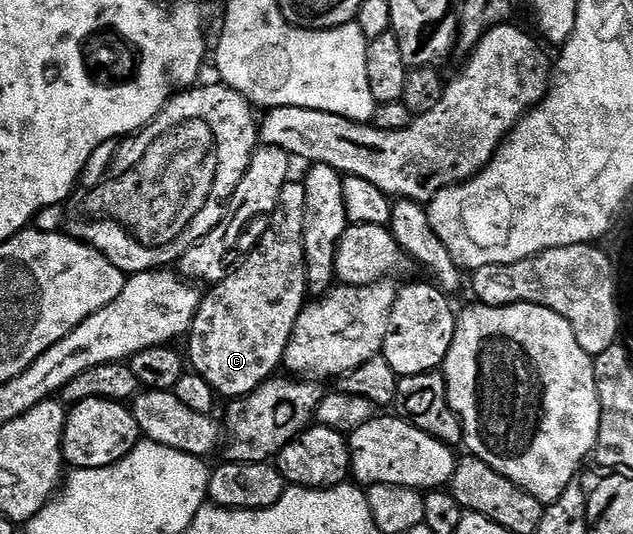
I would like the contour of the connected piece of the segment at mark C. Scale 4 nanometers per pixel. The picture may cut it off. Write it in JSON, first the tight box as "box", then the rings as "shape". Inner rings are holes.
{"box":[187,180,310,399],"shape":[[[291,180],[283,184],[283,192],[279,192],[279,204],[271,215],[273,223],[266,228],[261,243],[246,256],[245,267],[242,270],[234,269],[210,289],[213,290],[210,294],[206,293],[201,299],[193,329],[187,335],[187,362],[199,376],[203,376],[203,380],[207,380],[207,384],[211,384],[211,388],[222,399],[246,398],[274,377],[285,361],[285,350],[289,346],[293,329],[297,326],[302,308],[307,304],[305,294],[310,293],[303,244],[306,204],[304,181]]]}

